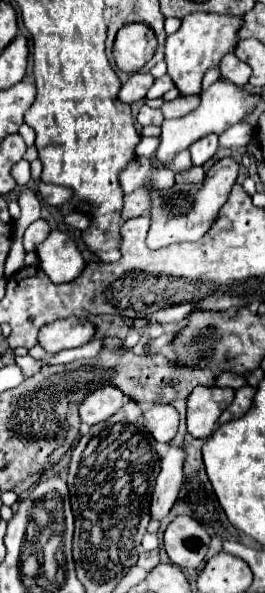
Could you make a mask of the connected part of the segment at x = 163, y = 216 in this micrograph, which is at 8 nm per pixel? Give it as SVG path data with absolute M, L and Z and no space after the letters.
M223 157L207 171L205 181L201 185L175 185L167 193L163 193L163 191L153 193L151 229L149 229L147 245L151 249L161 249L161 247L167 247L173 243L201 239L209 231L209 227L215 221L223 203L227 201L237 175L239 175L237 161L233 157Z

